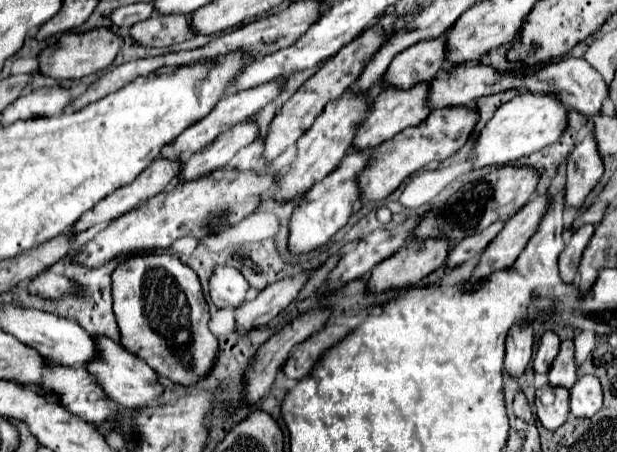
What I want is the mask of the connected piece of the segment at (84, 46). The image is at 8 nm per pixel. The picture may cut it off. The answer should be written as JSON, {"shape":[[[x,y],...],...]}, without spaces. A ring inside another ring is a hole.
{"shape":[[[95,29],[95,31],[85,31],[85,33],[65,33],[61,39],[49,47],[45,47],[39,55],[39,73],[53,77],[53,79],[81,79],[97,71],[105,71],[119,49],[123,47],[125,39],[117,37],[111,29]]]}

